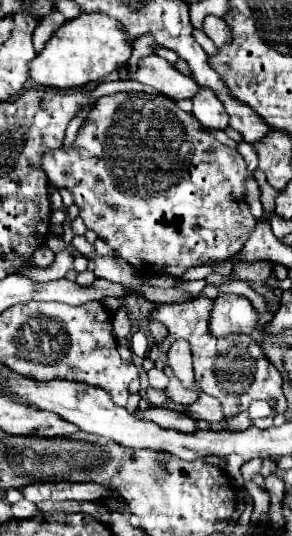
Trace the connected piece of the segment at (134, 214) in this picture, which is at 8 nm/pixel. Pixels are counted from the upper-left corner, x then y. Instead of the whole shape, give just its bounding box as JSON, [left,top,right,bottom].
[42,92,256,278]

